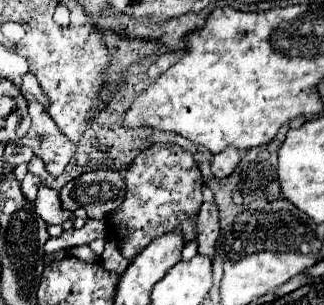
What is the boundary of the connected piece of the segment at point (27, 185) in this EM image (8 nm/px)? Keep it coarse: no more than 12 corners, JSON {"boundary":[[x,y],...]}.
{"boundary":[[27,174],[21,190],[27,200],[35,200],[41,180]]}

